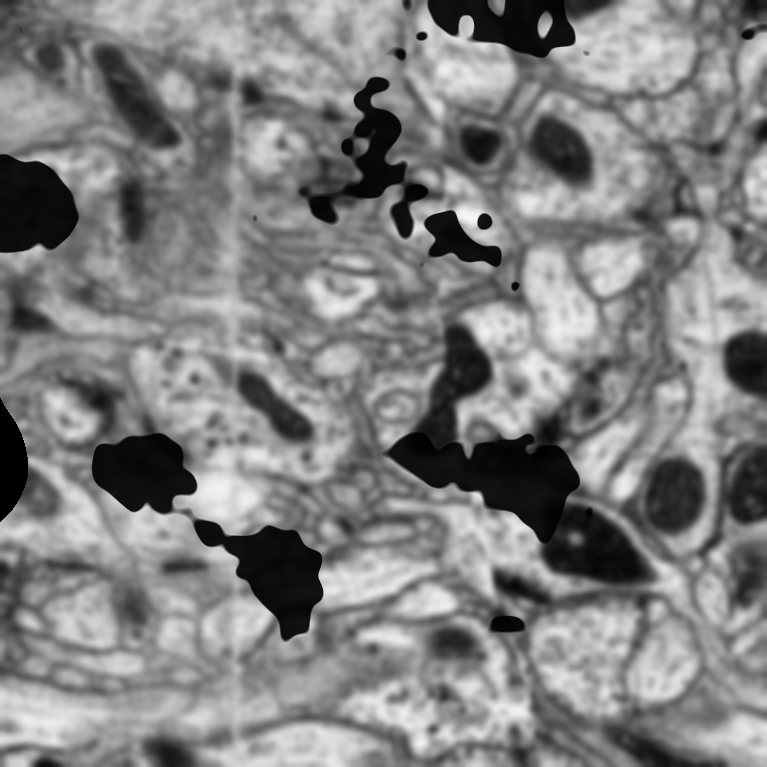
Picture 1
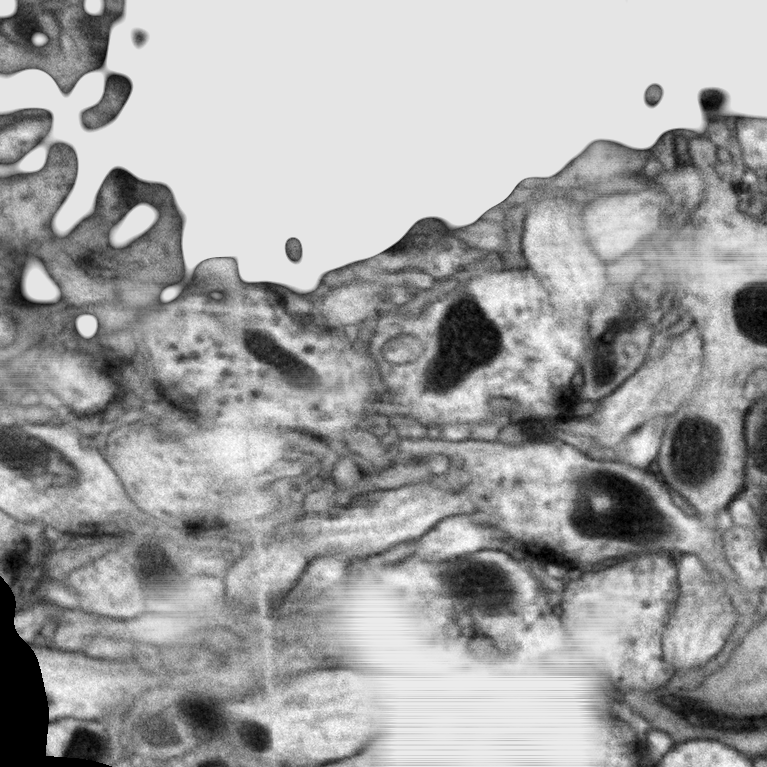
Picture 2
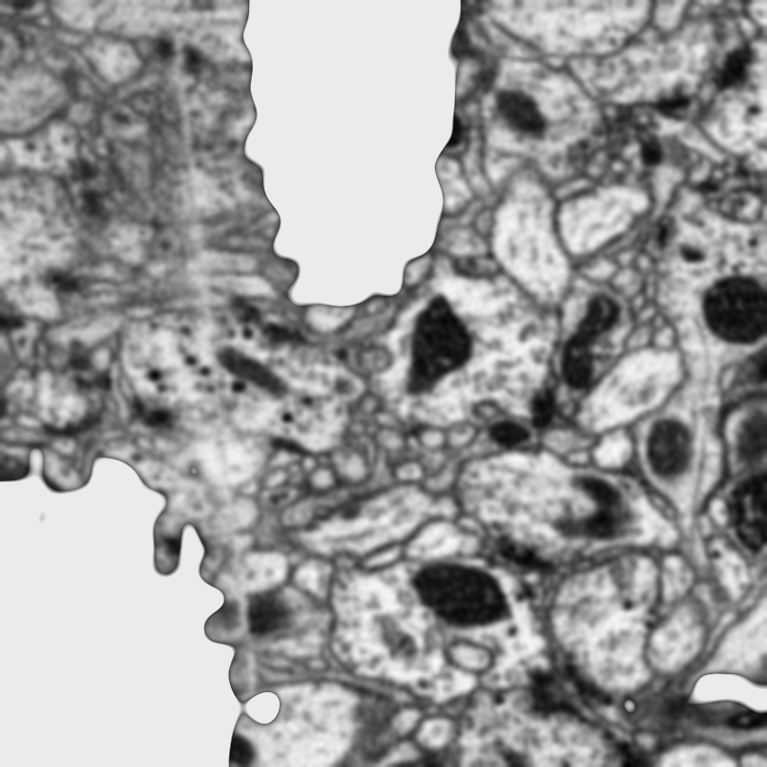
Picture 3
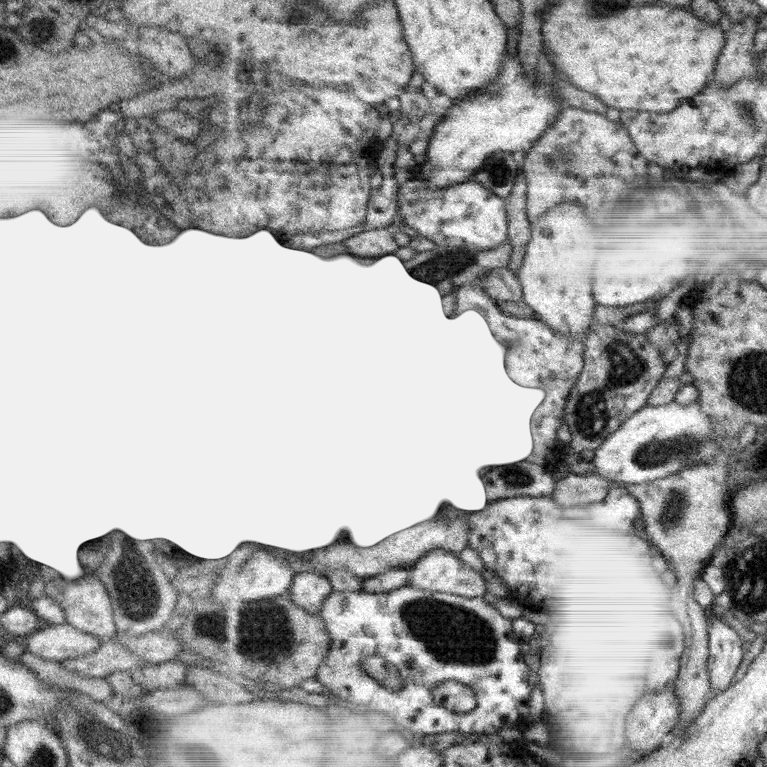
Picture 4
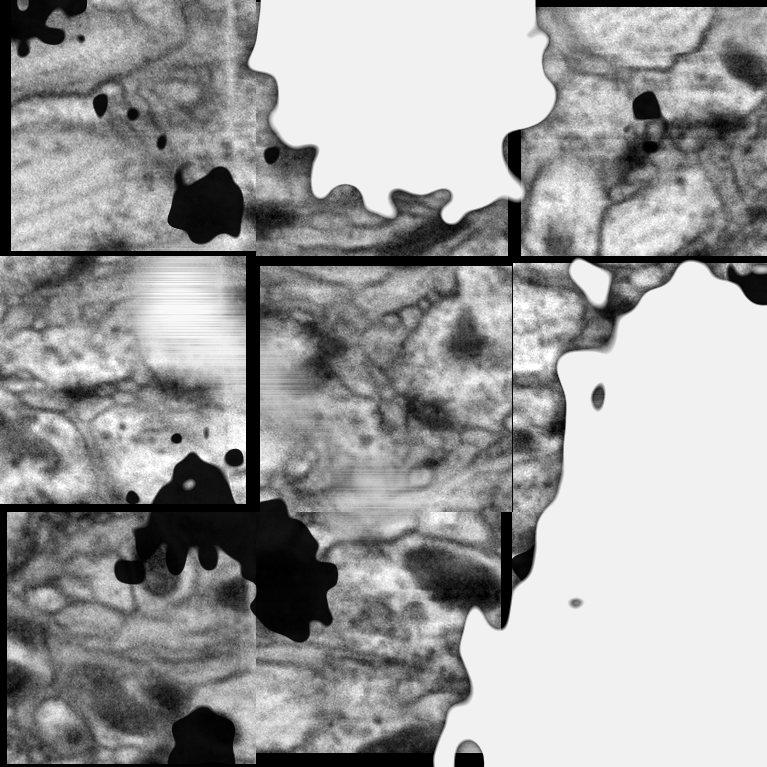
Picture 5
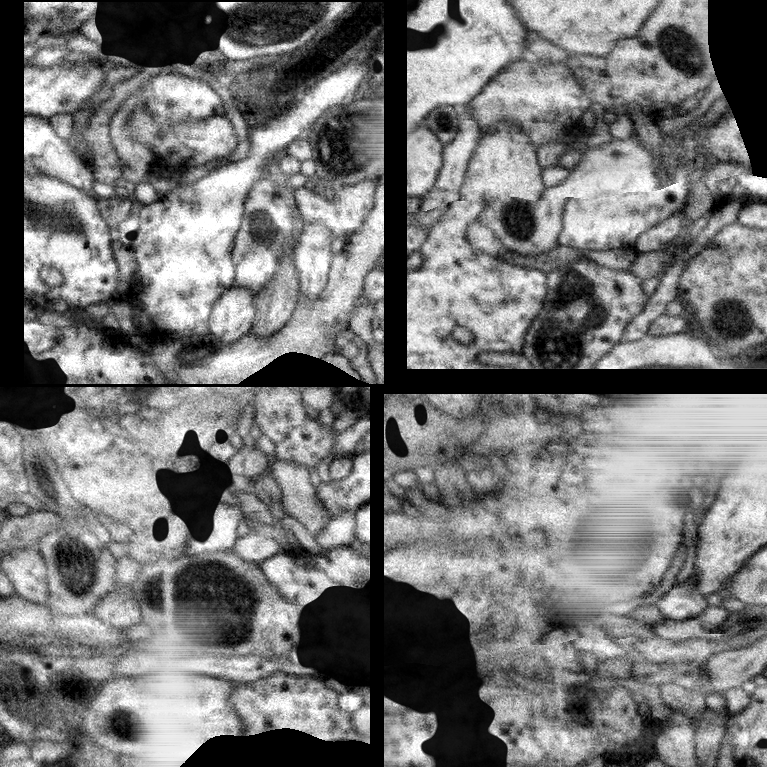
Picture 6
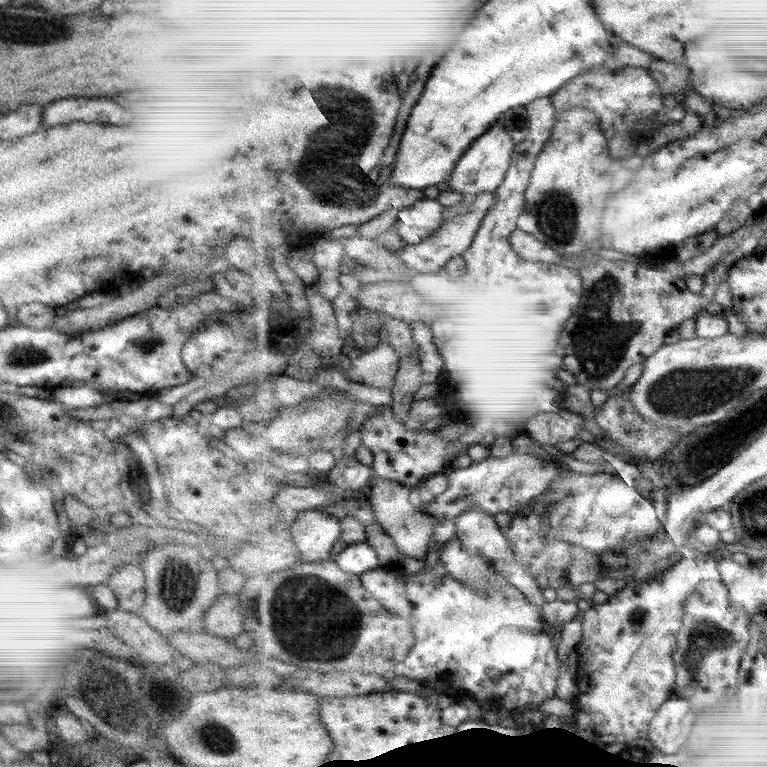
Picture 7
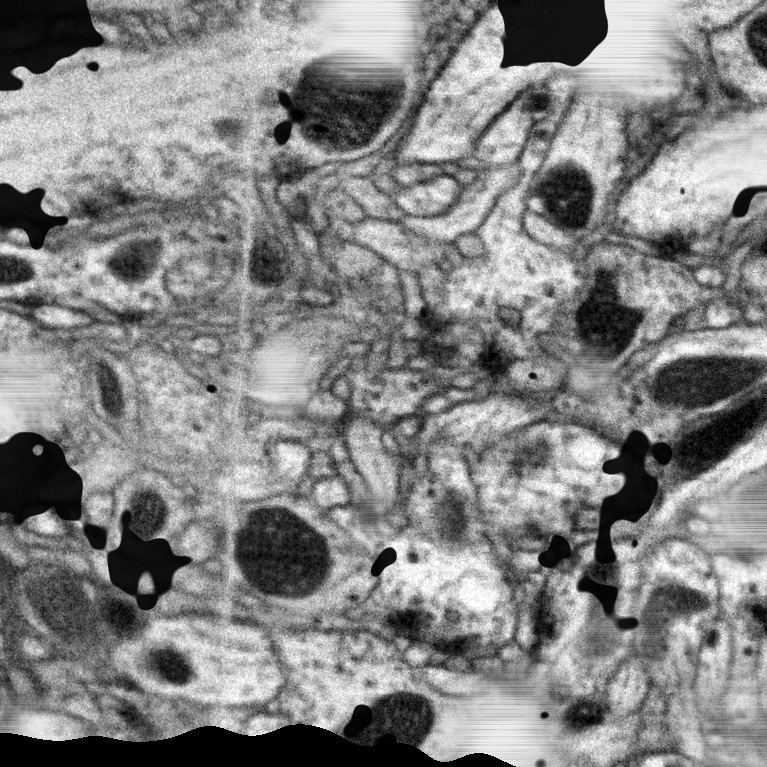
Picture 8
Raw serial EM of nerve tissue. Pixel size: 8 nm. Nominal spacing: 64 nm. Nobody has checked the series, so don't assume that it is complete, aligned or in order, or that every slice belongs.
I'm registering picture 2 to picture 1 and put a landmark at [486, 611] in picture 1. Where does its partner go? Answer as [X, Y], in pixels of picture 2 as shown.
[509, 546]

